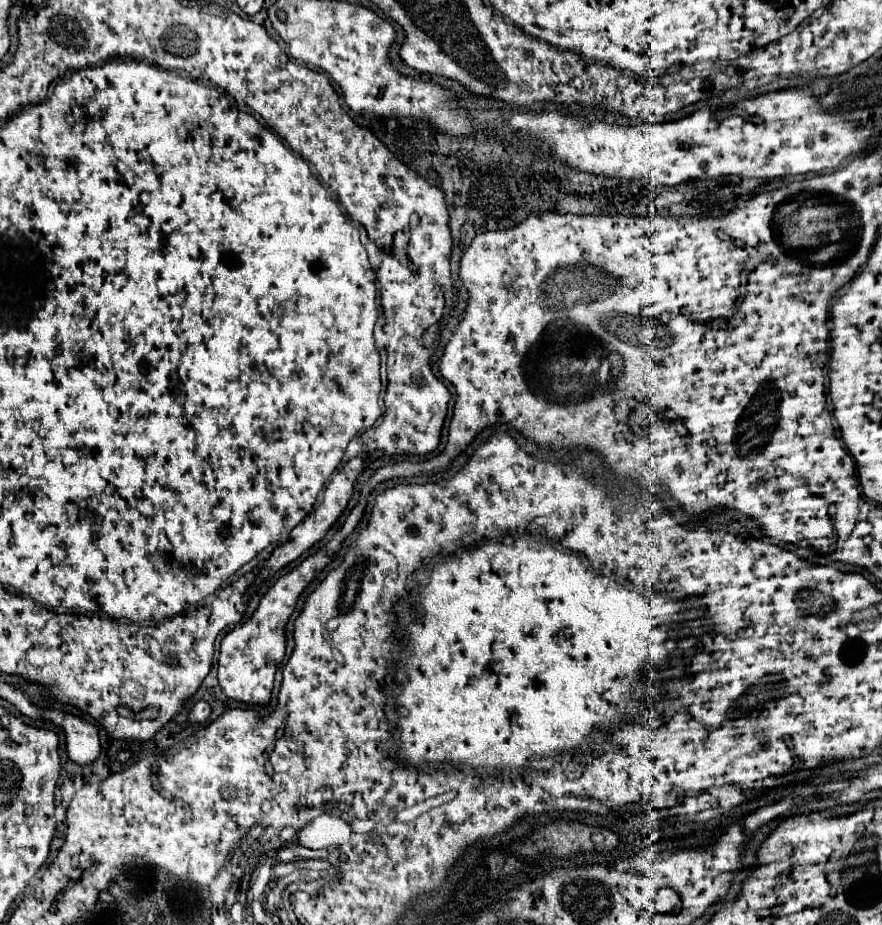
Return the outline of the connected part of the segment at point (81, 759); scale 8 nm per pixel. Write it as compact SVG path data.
M62 714L60 726L66 734L66 754L72 762L84 766L98 758L100 740L98 728L92 722L86 722L72 714Z

